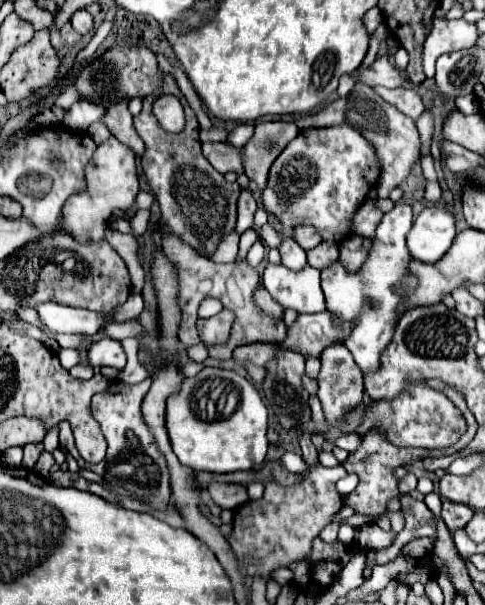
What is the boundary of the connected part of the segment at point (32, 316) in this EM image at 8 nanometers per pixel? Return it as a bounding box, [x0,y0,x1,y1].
[16,304,45,330]

